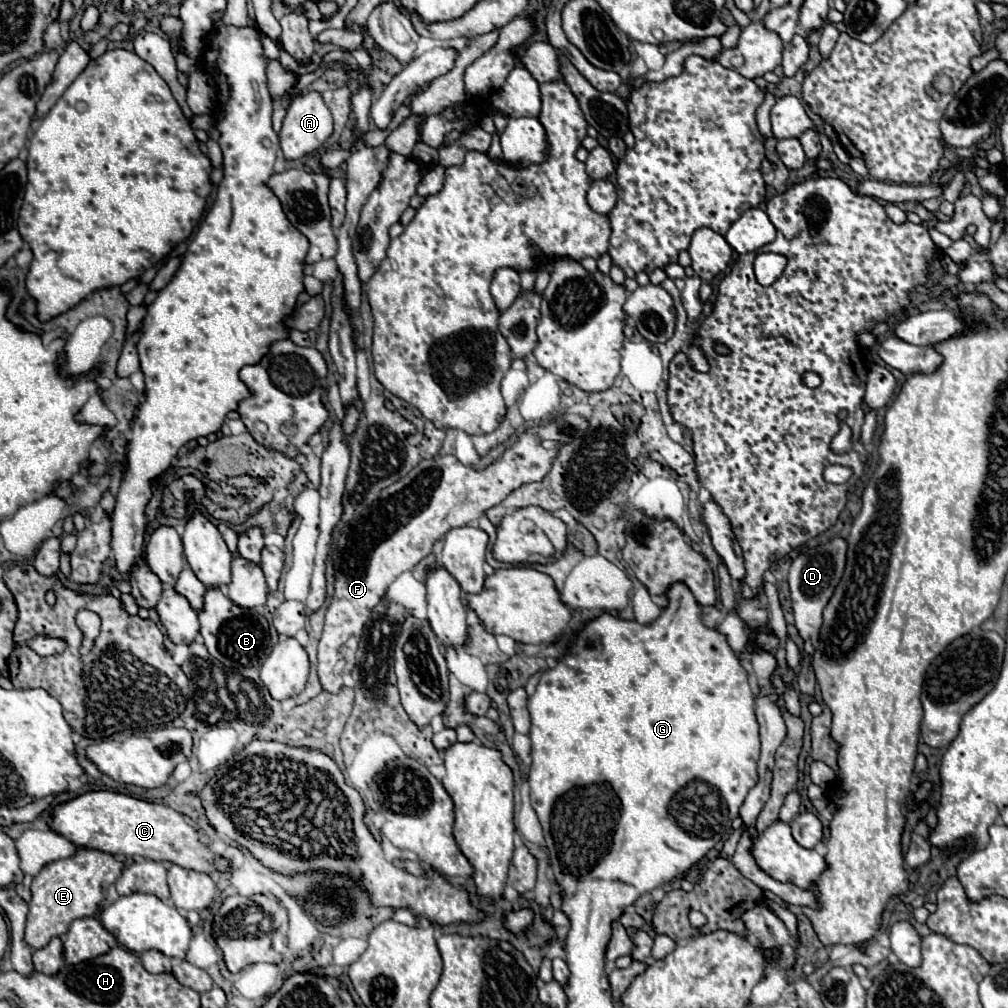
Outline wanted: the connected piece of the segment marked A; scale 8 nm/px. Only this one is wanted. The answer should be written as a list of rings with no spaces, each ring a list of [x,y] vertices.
[[[318,91],[298,95],[284,117],[280,145],[286,159],[314,153],[332,135],[332,115]]]

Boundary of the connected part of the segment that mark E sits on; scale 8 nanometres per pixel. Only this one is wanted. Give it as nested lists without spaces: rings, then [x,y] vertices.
[[[80,847],[68,859],[48,863],[32,881],[32,901],[26,921],[26,941],[34,949],[40,949],[52,937],[64,935],[74,919],[98,913],[104,903],[104,895],[108,893],[108,887],[116,883],[124,867],[126,865],[118,861],[114,855],[86,847]]]

